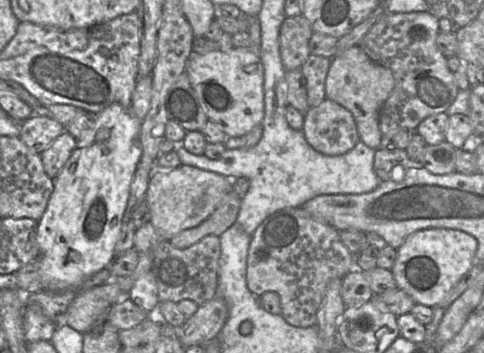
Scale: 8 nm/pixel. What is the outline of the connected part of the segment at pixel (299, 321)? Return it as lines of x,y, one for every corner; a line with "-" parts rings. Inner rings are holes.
302,207
273,213
257,227
249,245
246,273
248,289
256,297
265,292
276,292
281,300
281,315
290,325
300,328
316,325
317,312
329,282
342,279
355,267
355,255
343,244
339,234
334,227
310,217

